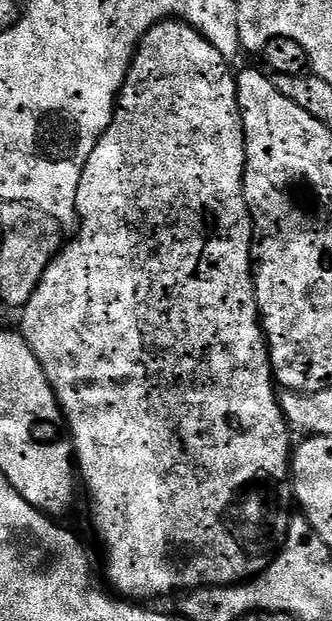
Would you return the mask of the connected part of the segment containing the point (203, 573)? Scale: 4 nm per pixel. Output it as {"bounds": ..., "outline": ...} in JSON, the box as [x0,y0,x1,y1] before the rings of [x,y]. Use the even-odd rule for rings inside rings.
{"bounds":[19,19,294,603],"outline":[[[169,19],[159,21],[136,49],[132,57],[132,66],[128,68],[128,77],[124,86],[120,88],[118,104],[115,106],[112,121],[108,130],[98,139],[94,151],[90,151],[90,159],[86,159],[86,167],[82,171],[82,179],[78,183],[76,196],[76,216],[79,218],[80,234],[69,240],[56,254],[50,267],[44,273],[30,299],[23,305],[20,317],[19,332],[23,333],[26,343],[34,351],[38,363],[44,369],[44,374],[52,384],[56,397],[60,400],[60,407],[64,410],[64,417],[77,458],[78,477],[88,488],[88,497],[92,500],[92,525],[104,544],[104,553],[108,556],[107,584],[121,598],[131,599],[136,603],[148,603],[151,597],[164,597],[167,593],[183,594],[185,591],[215,587],[218,585],[239,585],[256,577],[273,561],[282,548],[282,542],[287,538],[288,526],[294,516],[294,481],[290,476],[290,466],[293,464],[294,445],[293,434],[284,411],[278,400],[278,385],[274,380],[272,360],[268,357],[268,338],[264,336],[264,326],[260,319],[260,308],[256,302],[256,278],[254,276],[254,214],[248,208],[248,200],[244,197],[244,164],[246,163],[246,147],[244,146],[244,118],[240,112],[238,95],[236,94],[236,78],[233,66],[217,49],[183,19]]]}

